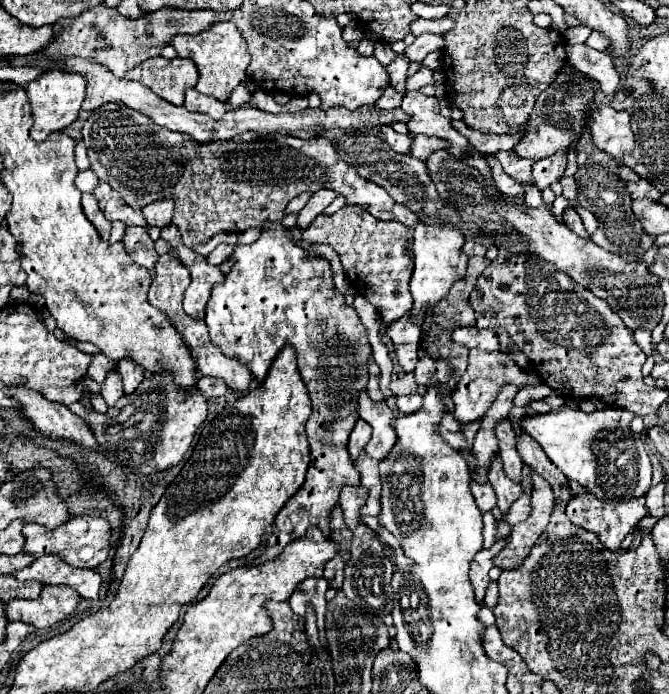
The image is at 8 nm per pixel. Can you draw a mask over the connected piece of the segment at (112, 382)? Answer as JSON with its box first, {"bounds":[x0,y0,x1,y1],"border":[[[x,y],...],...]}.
{"bounds":[101,370,123,408],"border":[[[115,370],[111,374],[107,374],[105,382],[101,384],[101,396],[107,402],[109,408],[115,406],[115,402],[123,396],[123,388],[121,388],[121,374]]]}

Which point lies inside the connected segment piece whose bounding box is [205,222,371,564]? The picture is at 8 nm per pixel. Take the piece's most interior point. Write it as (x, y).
(275, 296)

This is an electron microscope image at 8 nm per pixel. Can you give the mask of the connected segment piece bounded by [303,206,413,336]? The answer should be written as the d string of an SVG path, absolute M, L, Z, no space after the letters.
M343 206L333 216L321 214L315 224L303 230L303 240L311 244L329 244L339 254L351 286L377 308L381 316L381 336L387 332L389 324L411 312L413 298L409 292L409 280L413 274L413 228L407 228L399 222L377 220L375 216L369 216L369 212L365 212L363 208Z

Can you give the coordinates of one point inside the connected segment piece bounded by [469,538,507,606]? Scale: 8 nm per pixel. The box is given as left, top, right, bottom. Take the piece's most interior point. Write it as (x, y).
(483, 563)

